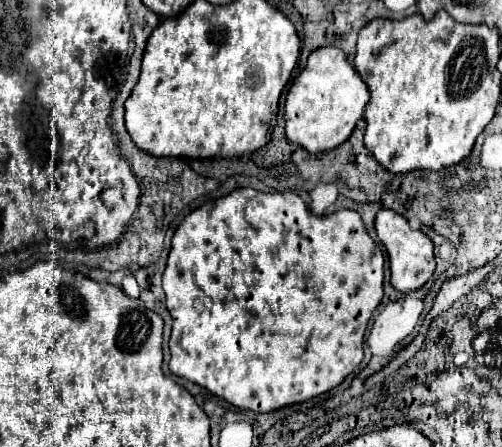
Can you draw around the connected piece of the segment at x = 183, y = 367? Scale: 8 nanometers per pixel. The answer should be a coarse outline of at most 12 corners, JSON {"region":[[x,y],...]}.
{"region":[[236,188],[176,228],[170,372],[254,412],[364,356],[354,210]]}

